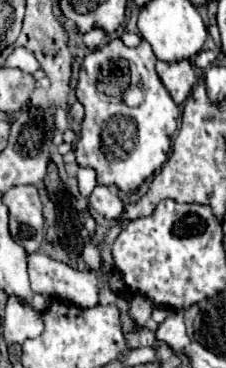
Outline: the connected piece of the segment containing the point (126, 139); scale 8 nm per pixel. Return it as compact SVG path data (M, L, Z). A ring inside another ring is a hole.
M113 39L103 49L97 49L85 57L77 77L75 95L85 107L79 141L75 145L77 163L79 167L95 169L99 185L115 187L127 195L135 193L145 183L145 179L149 179L157 169L165 165L171 149L171 135L175 133L177 119L181 115L179 107L175 105L171 95L163 87L159 75L155 73L155 63L157 63L157 57L153 55L153 49L147 41L131 49L123 45L121 39ZM111 59L129 61L133 81L143 89L143 95L145 95L145 101L139 107L135 109L127 107L123 103L123 97L109 97L95 89L95 81L101 71L101 65Z

